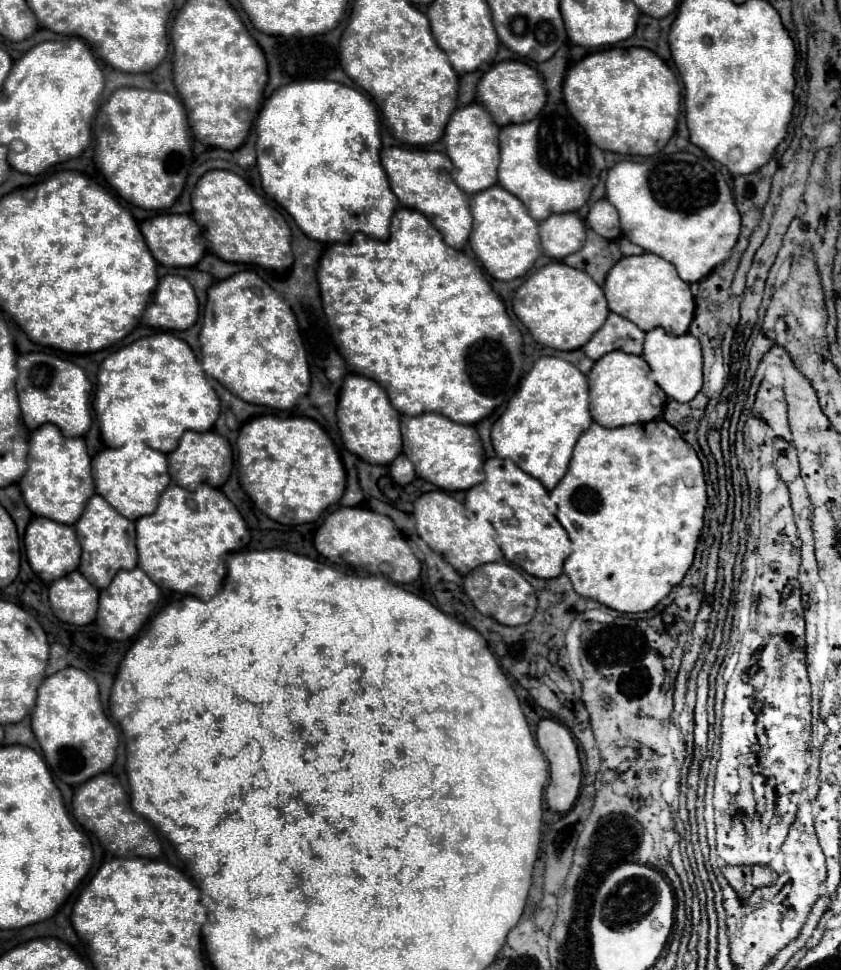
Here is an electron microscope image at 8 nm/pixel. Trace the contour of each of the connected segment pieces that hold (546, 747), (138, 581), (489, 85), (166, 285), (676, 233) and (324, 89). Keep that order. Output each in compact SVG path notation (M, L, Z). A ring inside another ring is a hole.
M542 719L538 723L536 741L538 741L538 747L542 749L544 757L550 763L550 785L546 787L546 803L552 811L566 813L574 805L578 791L580 791L580 781L582 781L582 767L580 767L576 743L574 743L568 727L564 727L562 723L558 723L554 719Z
M136 567L132 571L120 571L112 579L112 585L108 589L100 591L96 625L104 637L114 639L114 641L128 641L138 631L142 631L148 617L156 609L158 599L160 599L158 585L154 585L140 567Z
M500 61L492 65L490 71L486 71L484 77L480 79L476 99L480 105L488 109L488 113L500 127L510 125L510 123L532 121L532 117L536 117L536 113L540 113L540 109L546 103L544 79L534 67L522 61Z
M166 275L160 279L156 295L142 321L150 327L184 331L198 319L198 299L188 279L180 275Z
M692 153L654 155L648 161L620 161L608 171L606 199L620 213L622 235L642 247L670 261L682 281L694 283L710 275L716 267L728 261L734 245L740 239L740 213L734 205L732 191L724 175L710 159L700 159Z
M294 81L276 89L256 119L256 153L264 193L284 207L296 225L320 243L348 243L354 233L386 241L390 217L398 207L380 163L380 131L374 103L336 81Z

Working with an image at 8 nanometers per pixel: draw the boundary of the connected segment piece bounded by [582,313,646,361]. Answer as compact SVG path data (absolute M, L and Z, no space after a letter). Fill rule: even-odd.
M610 313L606 323L592 335L592 339L582 347L582 351L594 361L616 349L640 355L644 335L646 333L636 325L632 325L628 319L616 313Z

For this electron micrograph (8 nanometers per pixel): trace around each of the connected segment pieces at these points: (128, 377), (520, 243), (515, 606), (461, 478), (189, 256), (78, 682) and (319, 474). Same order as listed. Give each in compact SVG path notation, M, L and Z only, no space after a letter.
M156 333L150 337L142 337L112 355L108 355L98 369L98 383L96 383L96 395L94 395L94 413L100 423L100 435L102 441L108 447L120 447L126 443L126 437L132 435L140 441L144 441L148 447L170 453L176 449L178 439L184 431L192 429L198 433L206 433L214 427L216 417L220 413L220 399L212 385L208 383L208 377L204 369L200 367L196 355L192 353L190 345L182 339L178 339L172 333Z
M494 185L470 197L470 211L474 217L470 247L488 271L488 275L498 281L524 277L532 269L534 261L542 251L538 223L530 217L524 203L500 185Z
M496 561L476 567L464 577L464 593L470 597L472 605L502 625L524 625L532 619L536 611L536 593L532 585L508 563Z
M422 413L400 419L404 455L412 461L416 475L446 491L466 491L484 481L484 449L472 425L454 423L440 413Z
M166 213L150 217L140 223L140 231L154 259L166 267L194 267L206 253L202 229L189 214Z
M66 667L38 687L38 699L32 713L32 731L42 747L52 773L68 785L80 785L90 777L104 773L116 759L118 731L104 715L98 683L76 667Z
M274 415L256 416L240 431L236 447L240 485L262 513L282 525L312 523L344 495L346 471L340 455L326 431L308 417L291 416L284 419Z

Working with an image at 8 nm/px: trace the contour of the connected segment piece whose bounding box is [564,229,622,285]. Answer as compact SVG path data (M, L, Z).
M588 229L584 247L580 251L568 255L564 259L564 263L588 273L598 285L604 285L606 273L612 269L612 265L620 257L622 257L622 253L614 241L604 239L604 237L596 235L592 229Z

